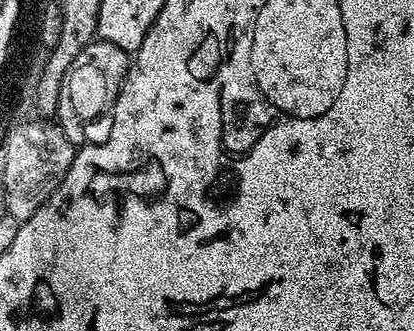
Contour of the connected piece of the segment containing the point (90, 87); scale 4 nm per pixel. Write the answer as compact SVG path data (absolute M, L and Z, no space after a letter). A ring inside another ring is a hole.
M94 40L75 56L71 68L65 74L63 83L63 95L65 94L65 110L73 118L60 119L59 125L65 131L65 135L74 144L86 141L85 130L81 122L89 122L97 118L101 113L112 111L113 102L119 96L121 86L125 83L125 73L131 65L130 55L123 48L119 48L110 42Z

